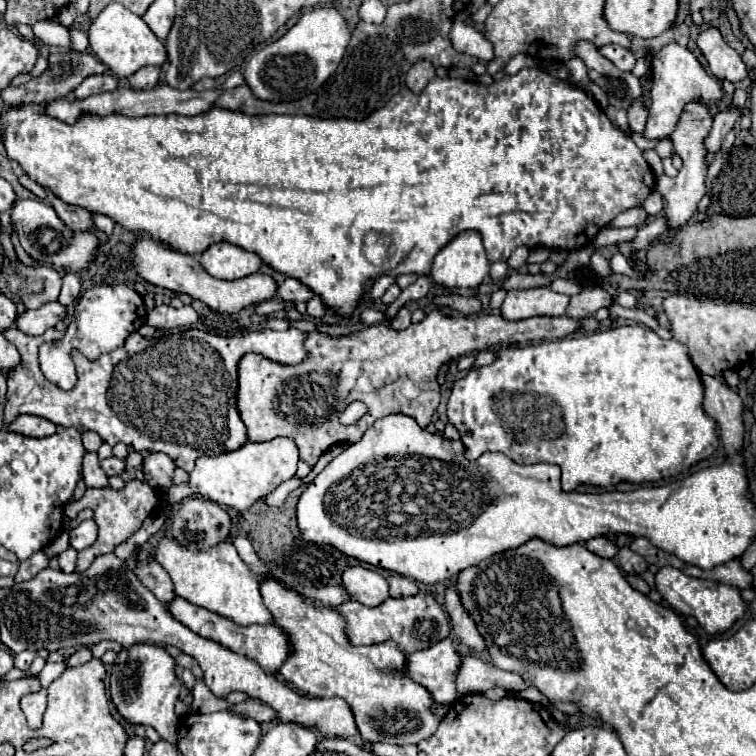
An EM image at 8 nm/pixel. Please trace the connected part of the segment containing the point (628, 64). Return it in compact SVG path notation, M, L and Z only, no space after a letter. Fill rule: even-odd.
M607 44L607 46L603 46L603 48L599 48L599 52L607 58L607 60L611 60L619 70L633 70L633 66L635 66L635 56L629 52L629 50L625 50L625 48L621 48L621 46L617 46L617 44Z

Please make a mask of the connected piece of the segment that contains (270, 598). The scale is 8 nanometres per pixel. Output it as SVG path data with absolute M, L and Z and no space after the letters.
M277 576L261 578L259 592L263 596L267 610L273 616L273 624L279 626L287 634L289 646L291 646L287 660L279 668L279 674L287 682L295 684L299 688L299 692L303 692L305 696L311 696L311 698L343 698L351 706L351 712L355 716L355 724L357 724L361 738L369 744L375 744L375 742L419 744L421 740L431 738L437 732L439 722L443 720L441 716L437 716L433 712L433 706L437 702L425 686L417 684L409 676L407 654L403 650L399 650L399 646L393 640L387 640L381 644L369 644L369 646L351 644L351 640L347 638L347 632L345 632L347 622L335 608L329 608L329 606L319 608L315 602L311 602L297 590L287 588Z

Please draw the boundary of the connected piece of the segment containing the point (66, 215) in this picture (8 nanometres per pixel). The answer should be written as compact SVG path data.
M55 200L53 202L53 208L57 212L57 216L65 222L65 226L73 232L81 232L81 230L89 230L93 226L91 222L91 212L85 210L85 208L79 208L79 206L71 206L71 204L65 204L63 200Z

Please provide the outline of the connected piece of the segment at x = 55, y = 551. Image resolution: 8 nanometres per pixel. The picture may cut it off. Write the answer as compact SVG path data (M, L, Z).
M63 532L63 534L59 534L59 536L49 544L49 546L45 546L43 552L45 552L47 556L53 558L53 556L59 556L61 552L65 552L67 548L69 548L69 534Z

